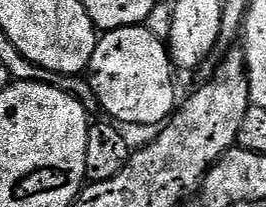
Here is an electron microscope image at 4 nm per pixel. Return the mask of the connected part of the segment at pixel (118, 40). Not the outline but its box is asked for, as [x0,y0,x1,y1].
[87,24,177,127]

